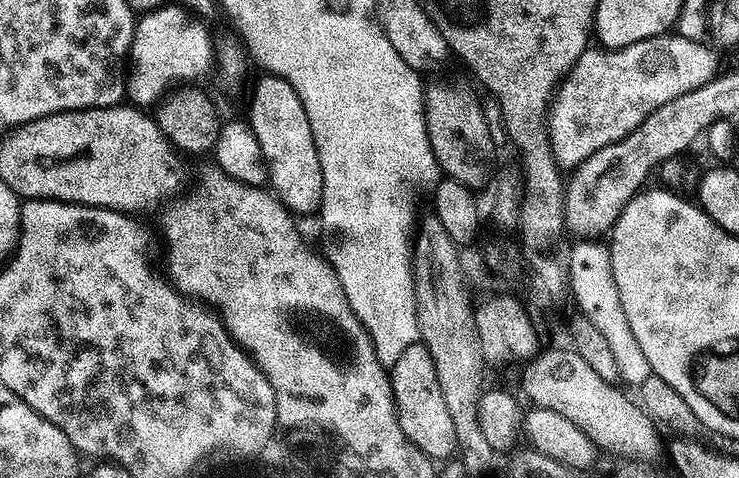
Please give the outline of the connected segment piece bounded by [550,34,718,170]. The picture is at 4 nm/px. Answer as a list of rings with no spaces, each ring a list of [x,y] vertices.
[[[679,34],[646,38],[642,42],[634,42],[625,48],[611,50],[605,50],[599,46],[589,46],[561,81],[556,99],[552,104],[550,127],[552,148],[556,151],[557,161],[565,169],[572,170],[586,158],[590,158],[590,154],[626,138],[655,108],[690,90],[698,90],[698,86],[713,80],[718,72],[716,56],[717,53],[707,44],[699,44]]]

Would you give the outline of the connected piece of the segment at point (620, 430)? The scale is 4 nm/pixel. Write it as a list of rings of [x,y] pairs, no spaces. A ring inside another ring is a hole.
[[[571,347],[548,348],[537,351],[523,365],[520,388],[529,405],[546,410],[558,410],[562,418],[570,418],[578,430],[582,430],[599,449],[622,452],[628,458],[652,458],[660,448],[654,422],[639,403],[623,396],[617,385],[604,381],[585,359]]]

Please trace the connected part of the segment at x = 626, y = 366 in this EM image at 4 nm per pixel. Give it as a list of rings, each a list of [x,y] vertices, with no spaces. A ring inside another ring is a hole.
[[[585,238],[571,245],[568,253],[568,288],[576,298],[578,310],[590,318],[591,322],[607,339],[607,344],[614,354],[615,365],[621,381],[639,386],[652,375],[650,362],[646,362],[646,354],[642,354],[642,346],[638,346],[638,338],[634,338],[634,330],[630,330],[630,322],[622,310],[622,298],[618,298],[618,285],[614,283],[614,270],[610,262],[610,250],[607,243],[596,238]]]

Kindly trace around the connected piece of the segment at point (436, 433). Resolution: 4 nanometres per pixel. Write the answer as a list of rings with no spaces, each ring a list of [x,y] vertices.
[[[419,342],[406,346],[398,362],[390,365],[390,379],[402,434],[406,434],[408,441],[418,446],[418,450],[425,452],[429,460],[447,461],[457,451],[454,421],[446,410],[442,386],[438,386],[438,374],[434,374],[434,358],[430,358],[430,350],[426,350],[426,346]]]

